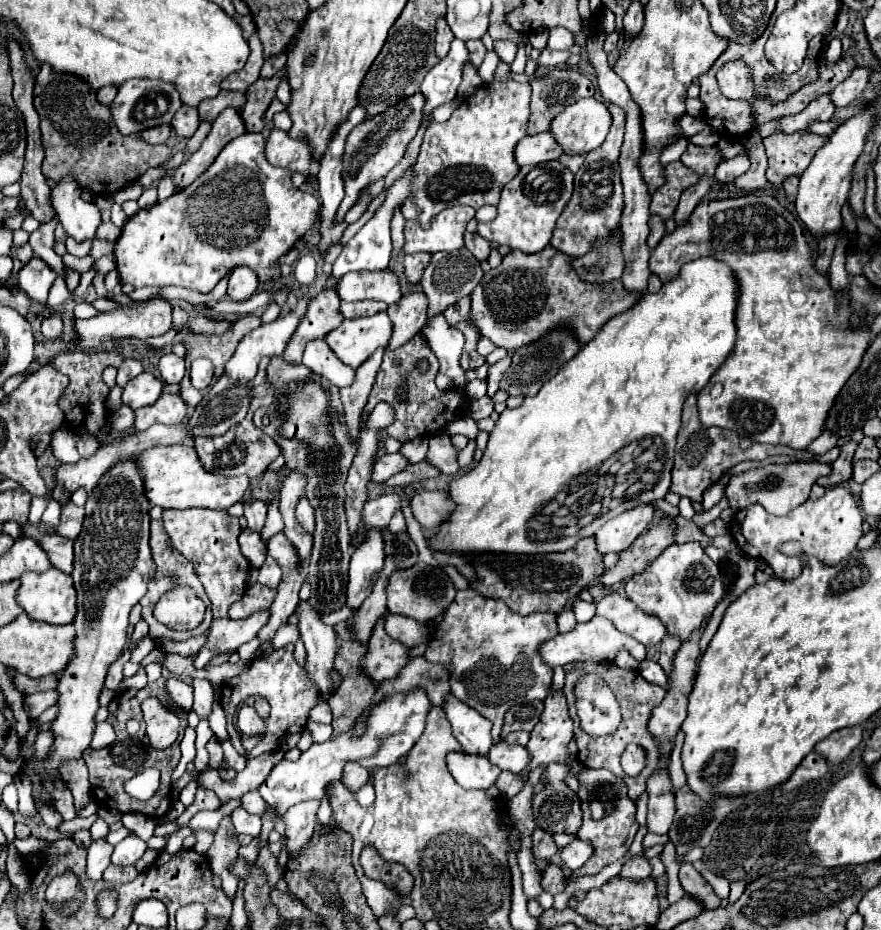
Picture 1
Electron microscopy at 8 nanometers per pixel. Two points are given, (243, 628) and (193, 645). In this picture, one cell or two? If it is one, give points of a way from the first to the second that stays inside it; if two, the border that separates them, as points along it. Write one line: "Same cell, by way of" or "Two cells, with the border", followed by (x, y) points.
Two cells, with the border (197, 655), (200, 652), (200, 649), (202, 649), (202, 647), (205, 645), (206, 639), (208, 639), (208, 635), (210, 632), (209, 629)

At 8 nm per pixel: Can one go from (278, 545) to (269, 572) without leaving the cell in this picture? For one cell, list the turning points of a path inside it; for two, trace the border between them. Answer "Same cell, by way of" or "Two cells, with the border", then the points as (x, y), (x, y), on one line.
Two cells, with the border (267, 555), (271, 555), (278, 562), (278, 565), (282, 568), (283, 574)

